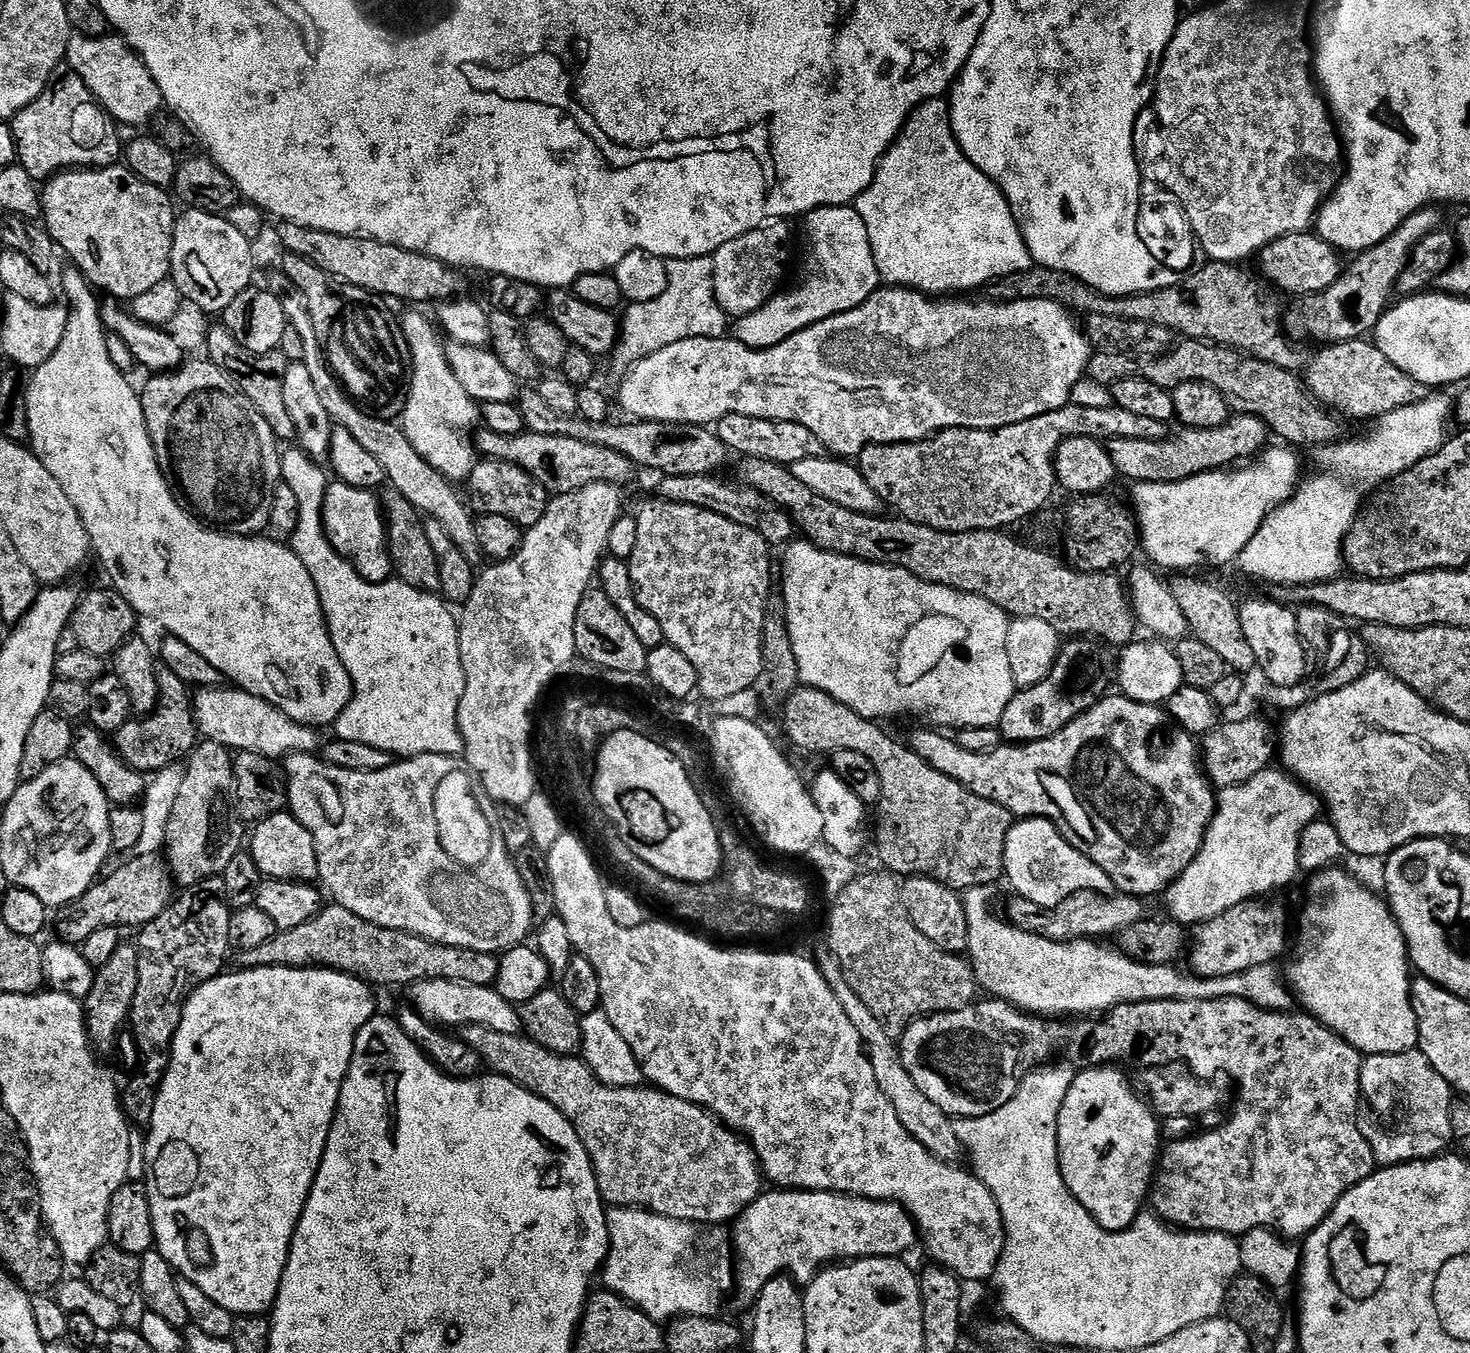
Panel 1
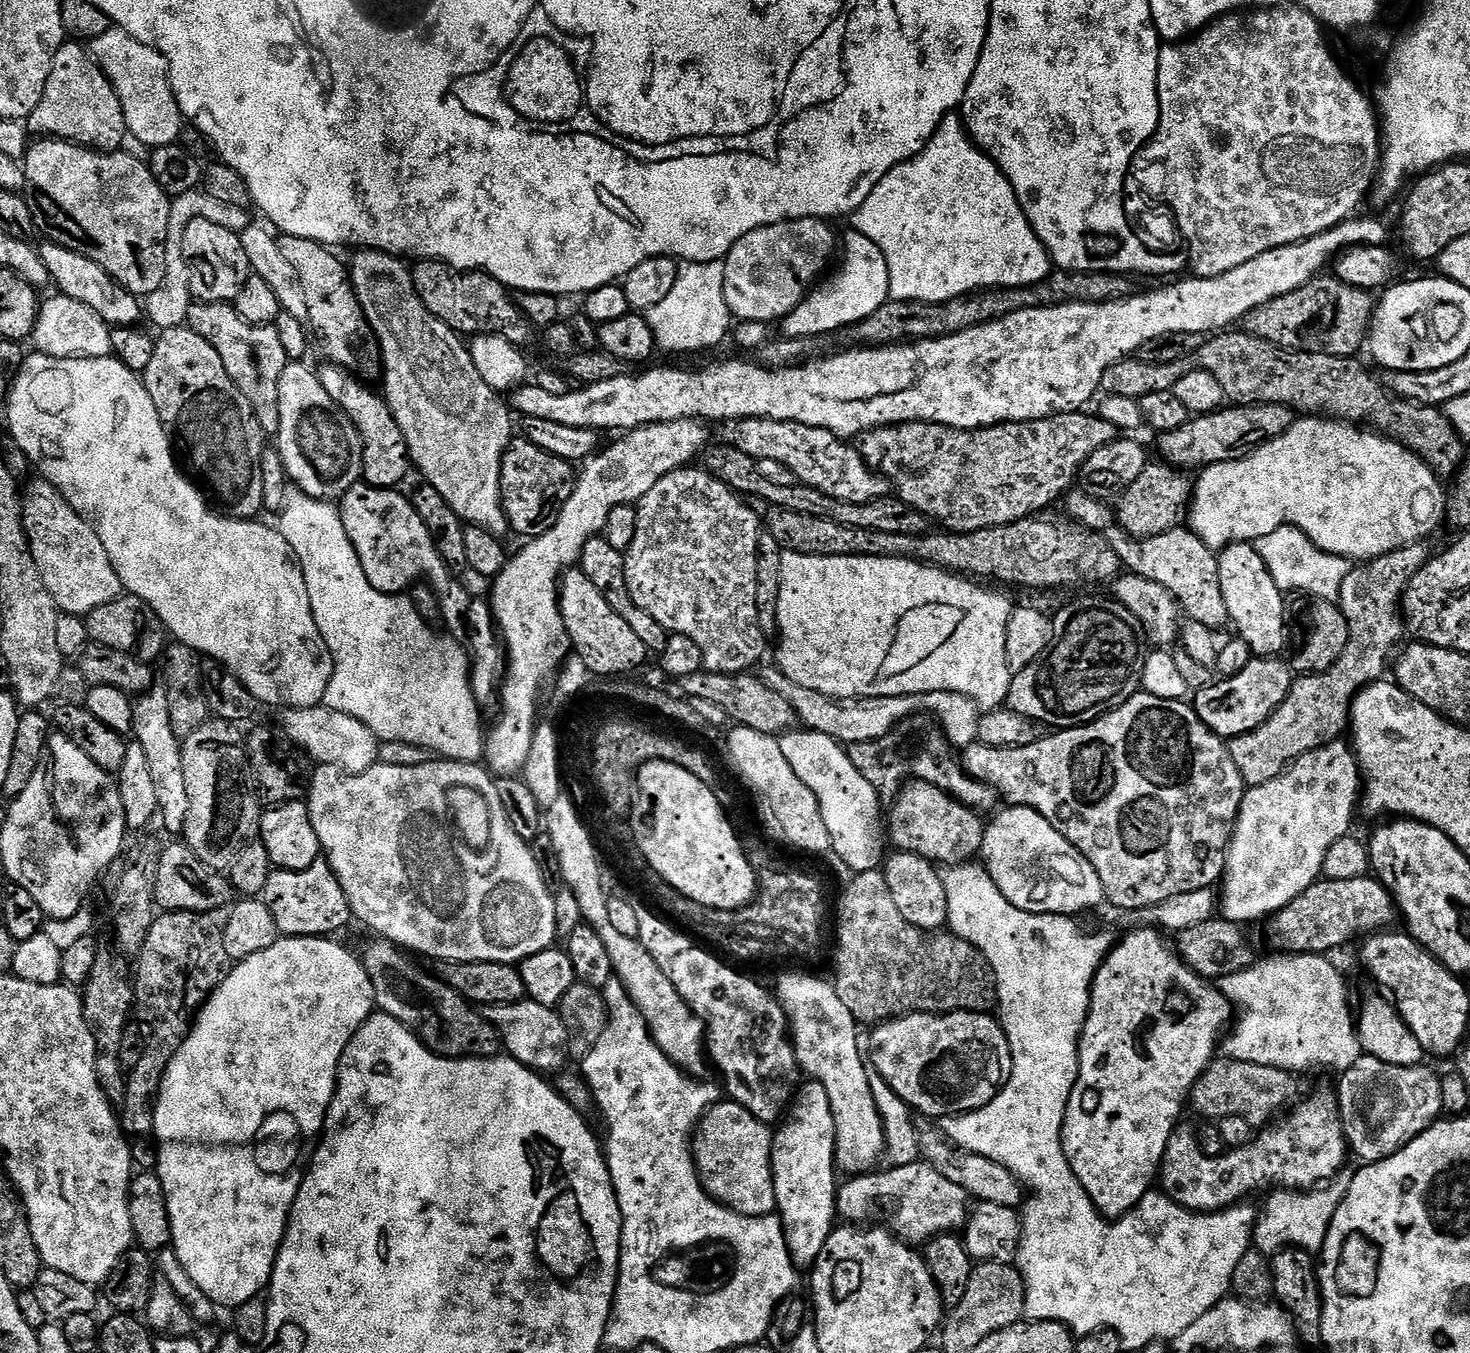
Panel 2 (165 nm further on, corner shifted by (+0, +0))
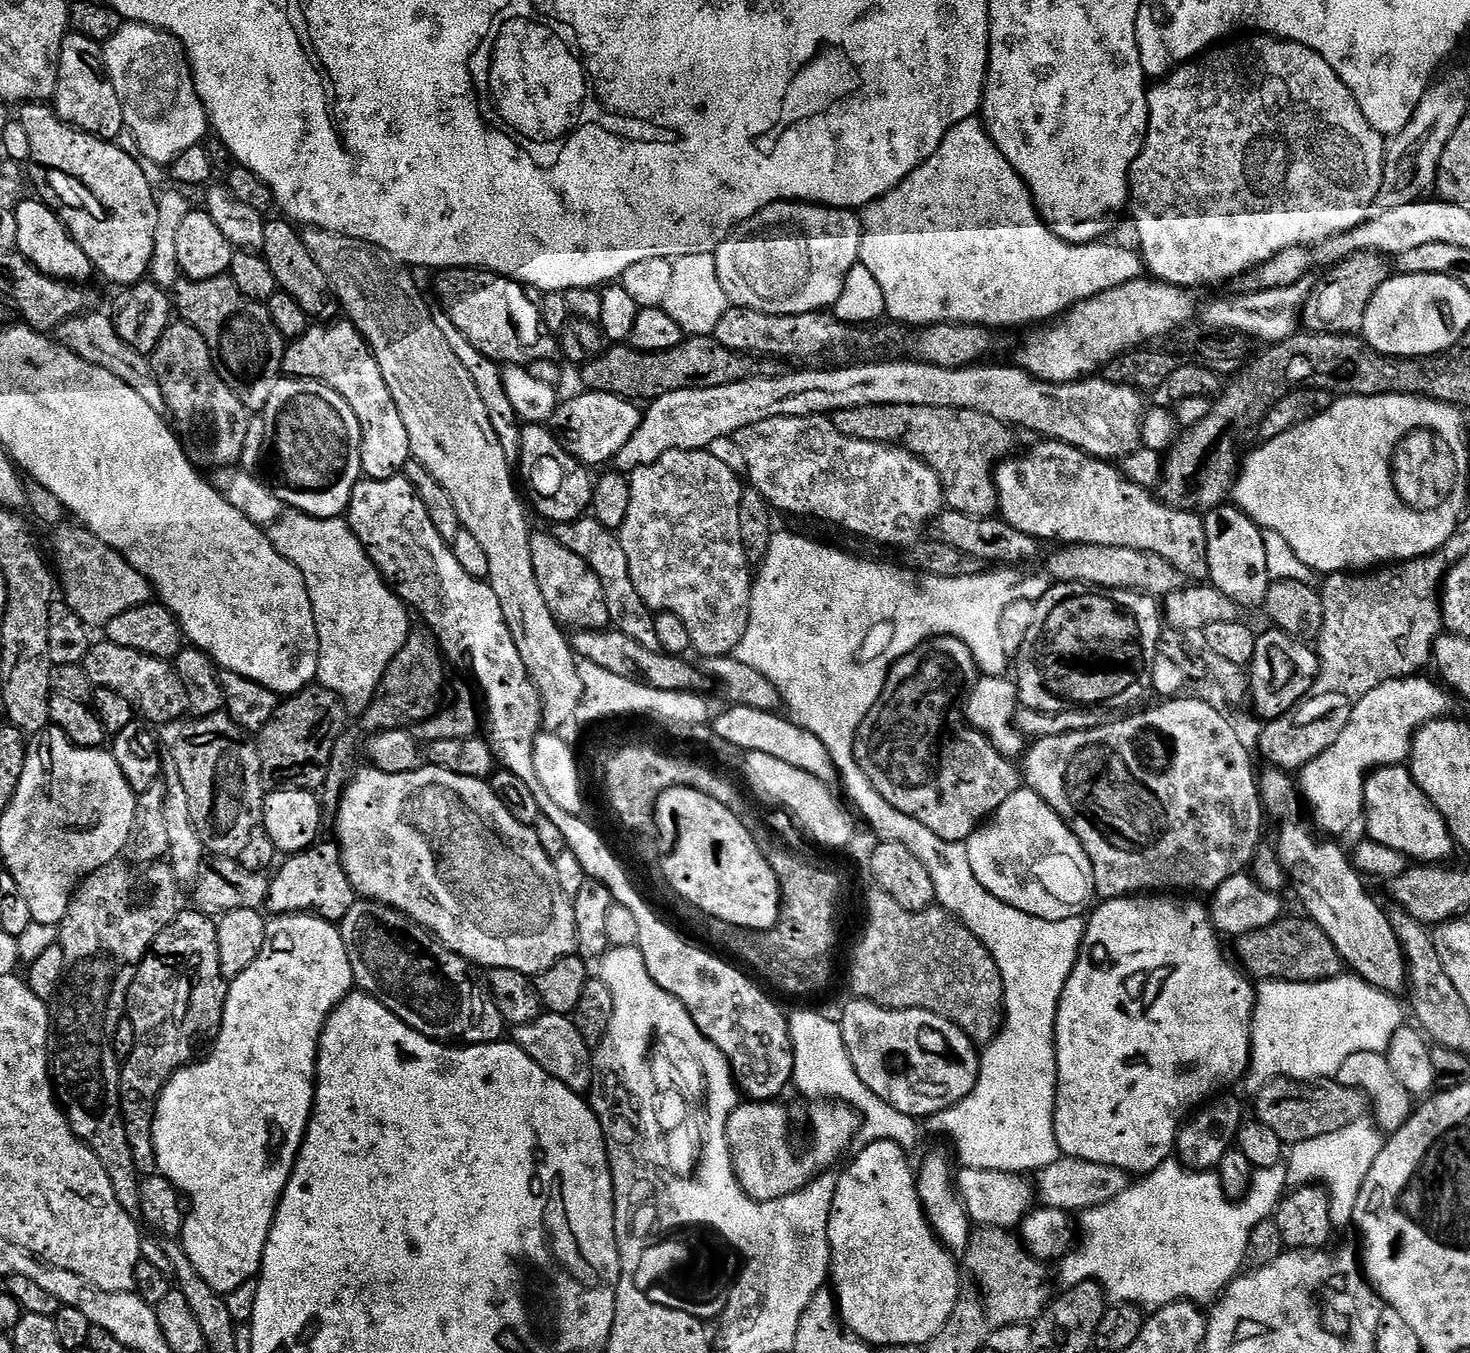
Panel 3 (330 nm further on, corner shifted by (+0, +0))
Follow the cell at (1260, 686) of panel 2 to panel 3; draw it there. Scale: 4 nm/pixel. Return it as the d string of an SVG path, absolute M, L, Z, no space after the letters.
M1271 630L1272 632L1260 632L1256 637L1254 656L1250 665L1250 704L1256 707L1256 712L1261 716L1261 721L1276 720L1285 716L1294 705L1309 695L1312 691L1312 684L1320 672L1320 658L1315 651L1307 648L1307 643L1301 642L1295 636L1288 636L1285 632Z

